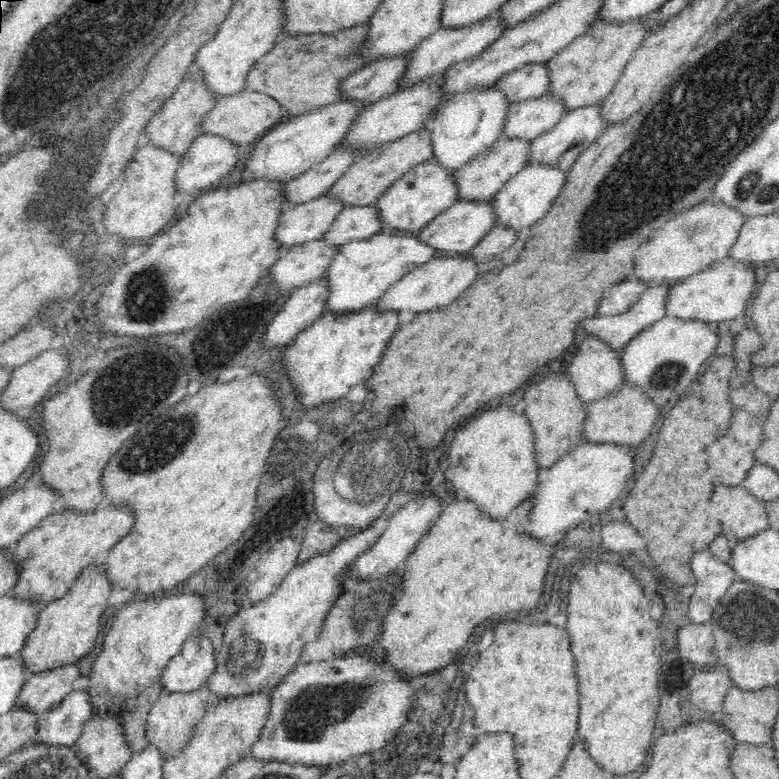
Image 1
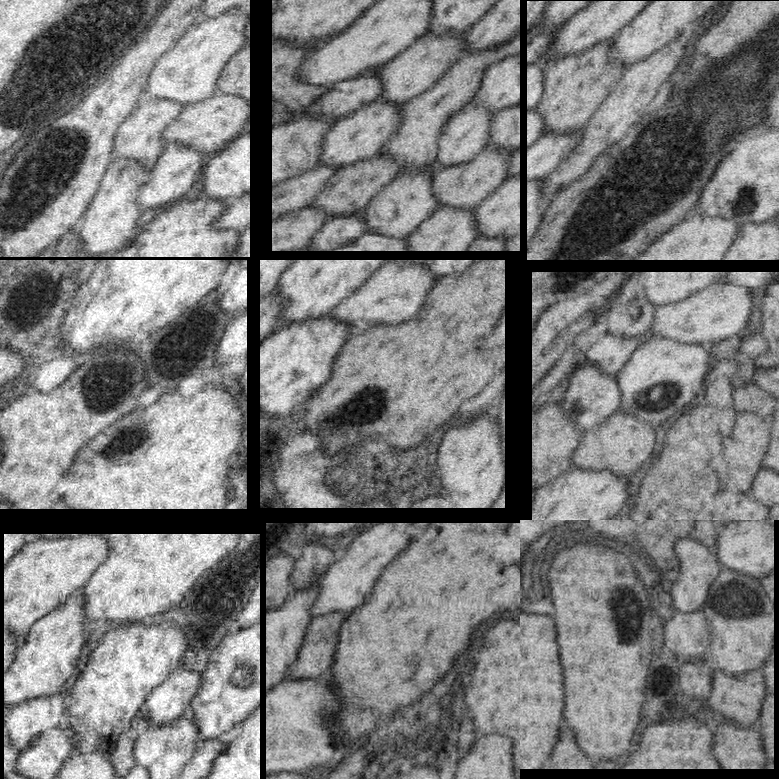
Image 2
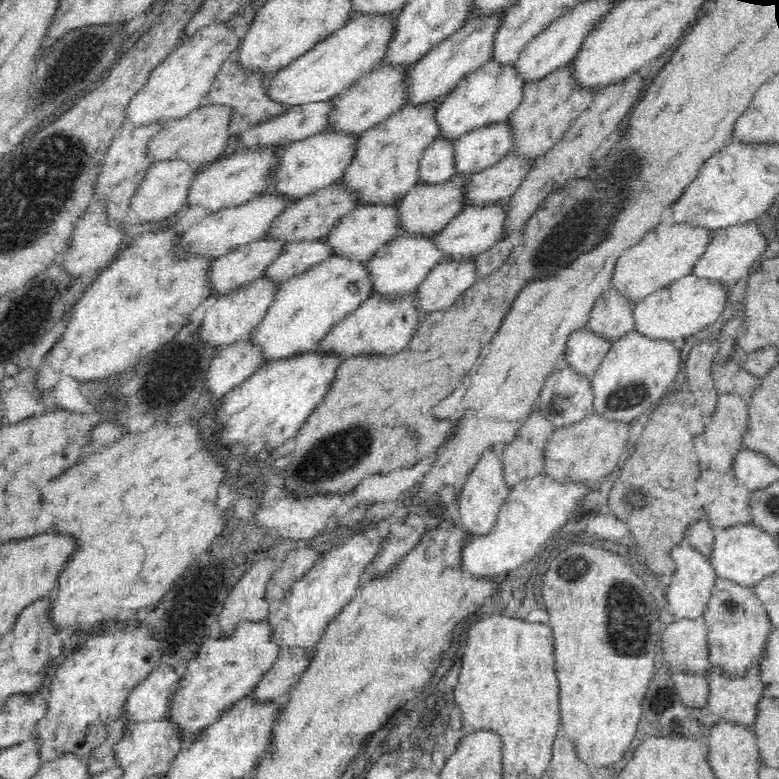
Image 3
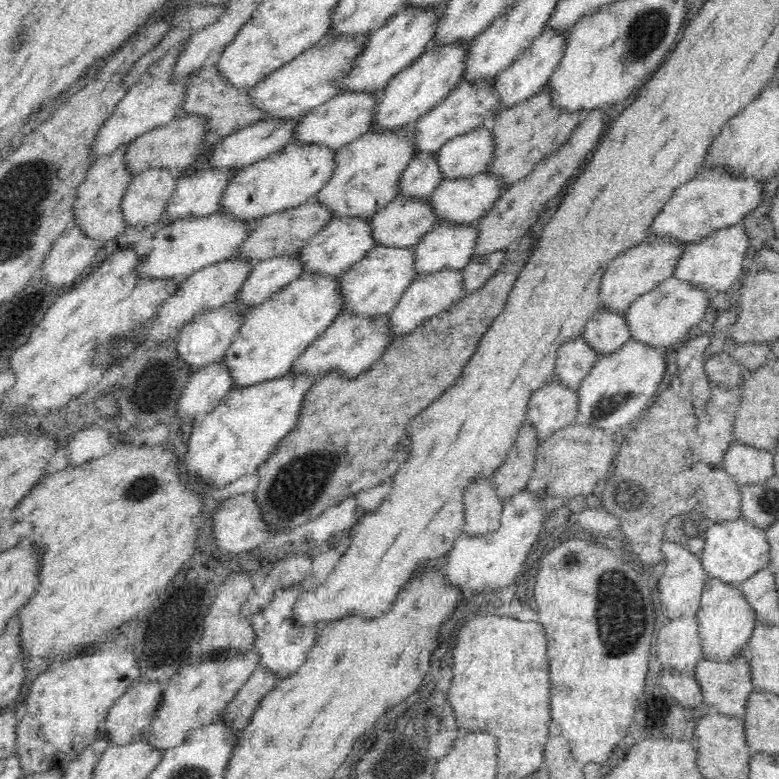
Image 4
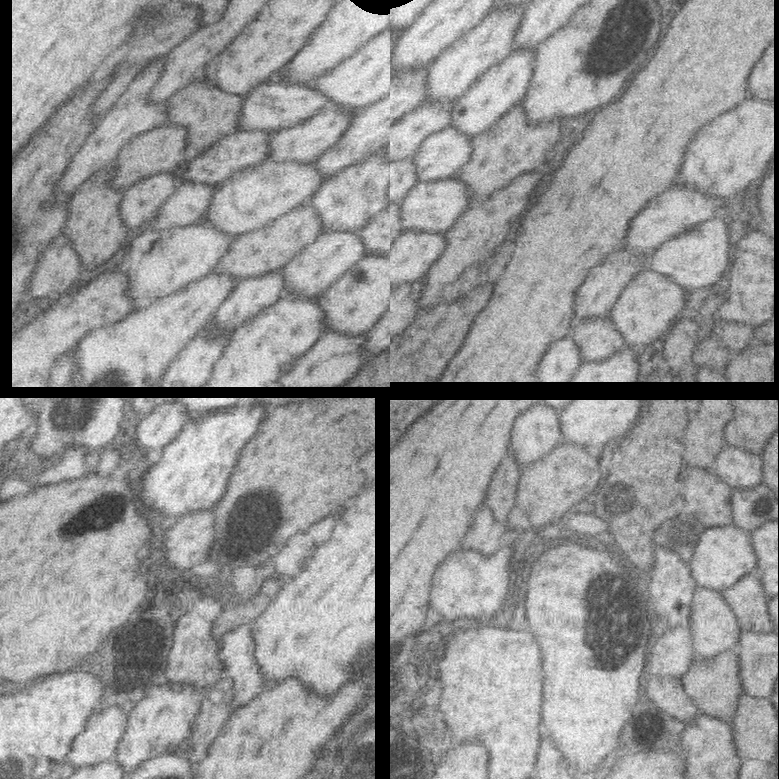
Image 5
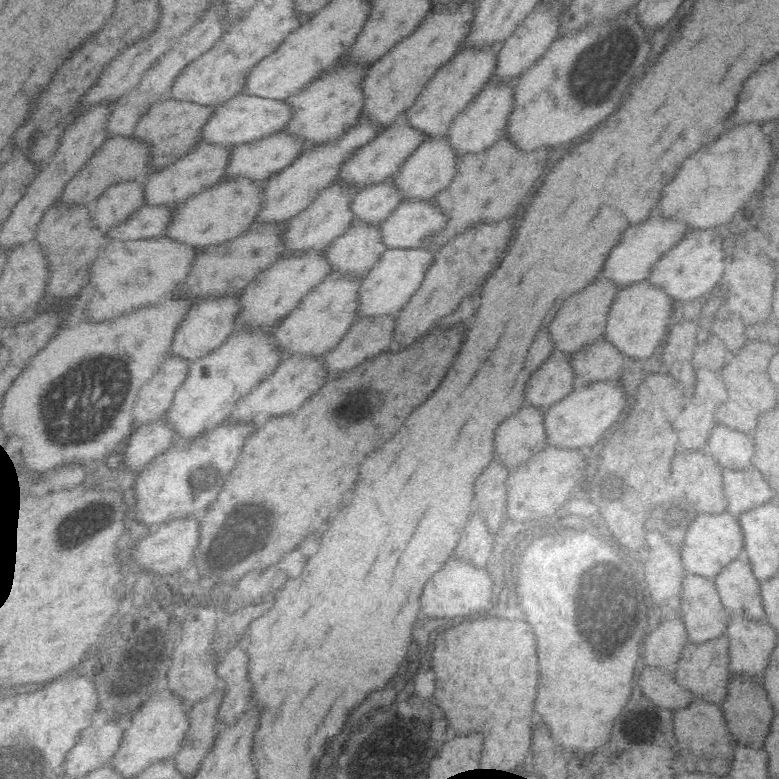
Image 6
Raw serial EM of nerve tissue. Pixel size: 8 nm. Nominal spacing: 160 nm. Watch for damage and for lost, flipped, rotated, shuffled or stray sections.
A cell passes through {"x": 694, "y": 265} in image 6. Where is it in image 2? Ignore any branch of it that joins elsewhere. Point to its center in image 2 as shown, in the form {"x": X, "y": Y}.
{"x": 757, "y": 246}

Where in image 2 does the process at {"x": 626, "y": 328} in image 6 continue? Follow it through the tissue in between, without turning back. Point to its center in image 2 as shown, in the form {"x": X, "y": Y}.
{"x": 716, "y": 313}

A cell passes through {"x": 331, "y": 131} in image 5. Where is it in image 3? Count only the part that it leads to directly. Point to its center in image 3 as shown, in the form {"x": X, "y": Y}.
{"x": 372, "y": 100}

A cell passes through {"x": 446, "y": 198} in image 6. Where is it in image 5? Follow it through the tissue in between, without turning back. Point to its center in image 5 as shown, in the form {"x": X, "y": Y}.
{"x": 511, "y": 149}

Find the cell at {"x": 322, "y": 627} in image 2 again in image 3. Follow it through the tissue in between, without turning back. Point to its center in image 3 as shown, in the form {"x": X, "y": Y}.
{"x": 290, "y": 666}

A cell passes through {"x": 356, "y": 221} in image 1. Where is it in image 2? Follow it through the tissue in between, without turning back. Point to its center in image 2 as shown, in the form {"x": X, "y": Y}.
{"x": 336, "y": 233}

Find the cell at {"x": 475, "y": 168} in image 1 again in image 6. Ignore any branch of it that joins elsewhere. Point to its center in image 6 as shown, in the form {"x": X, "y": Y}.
{"x": 353, "y": 254}

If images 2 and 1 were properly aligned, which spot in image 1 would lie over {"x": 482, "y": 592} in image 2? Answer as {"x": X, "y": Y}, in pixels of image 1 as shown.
{"x": 477, "y": 588}

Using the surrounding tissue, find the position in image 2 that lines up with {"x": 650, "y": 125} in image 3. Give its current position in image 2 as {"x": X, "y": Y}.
{"x": 658, "y": 126}

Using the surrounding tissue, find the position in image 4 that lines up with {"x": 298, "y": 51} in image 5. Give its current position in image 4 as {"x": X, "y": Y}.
{"x": 287, "y": 54}

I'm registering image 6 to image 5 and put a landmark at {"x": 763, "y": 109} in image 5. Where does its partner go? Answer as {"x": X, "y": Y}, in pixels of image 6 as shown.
{"x": 769, "y": 117}

